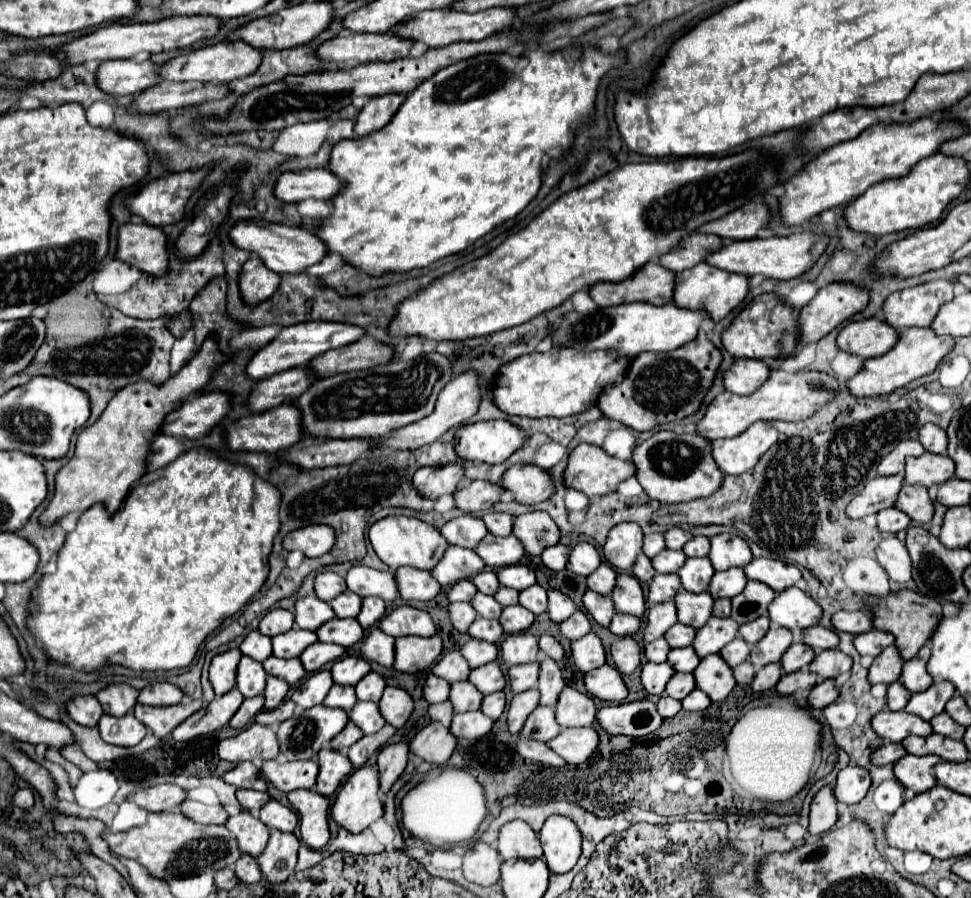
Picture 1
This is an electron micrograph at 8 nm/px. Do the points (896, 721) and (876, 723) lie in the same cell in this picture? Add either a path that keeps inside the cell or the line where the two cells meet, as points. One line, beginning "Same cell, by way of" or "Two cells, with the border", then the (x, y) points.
Same cell, by way of (886, 724)

